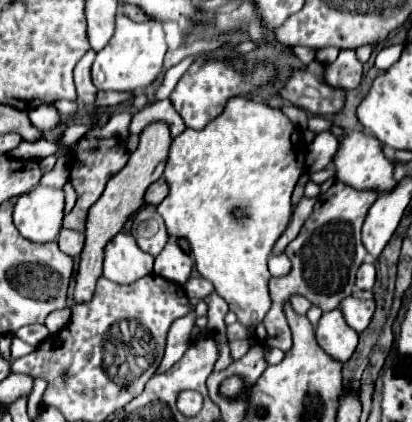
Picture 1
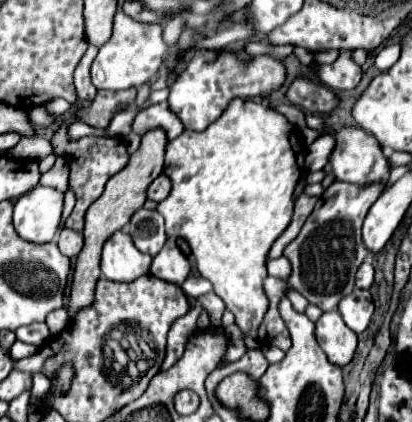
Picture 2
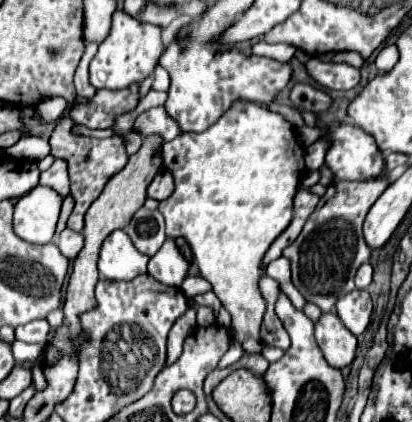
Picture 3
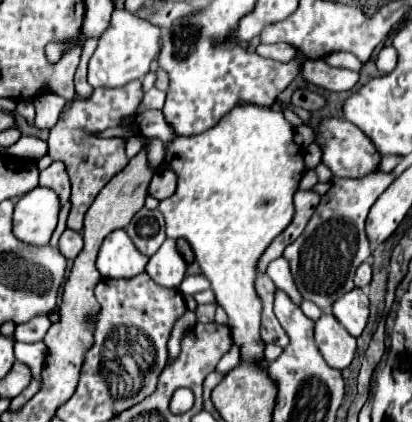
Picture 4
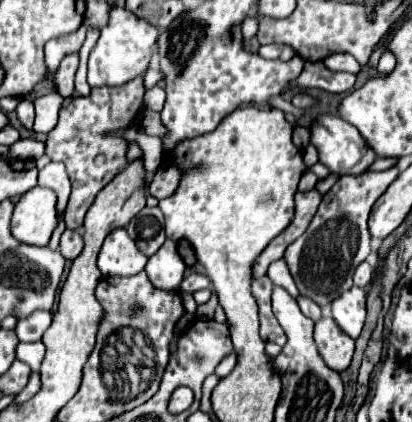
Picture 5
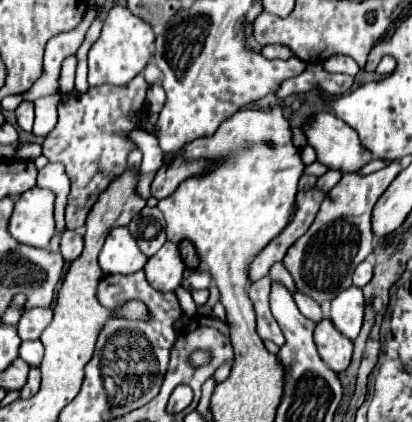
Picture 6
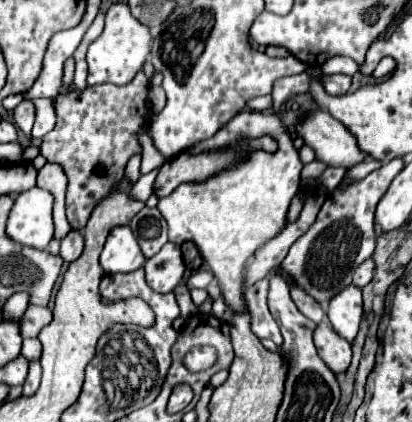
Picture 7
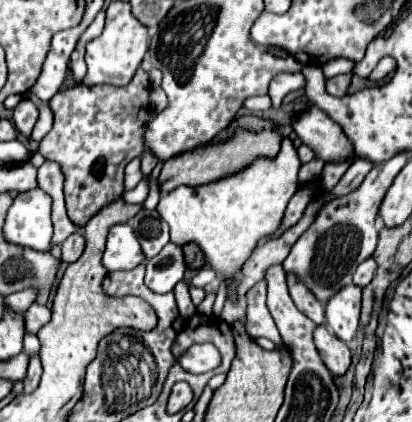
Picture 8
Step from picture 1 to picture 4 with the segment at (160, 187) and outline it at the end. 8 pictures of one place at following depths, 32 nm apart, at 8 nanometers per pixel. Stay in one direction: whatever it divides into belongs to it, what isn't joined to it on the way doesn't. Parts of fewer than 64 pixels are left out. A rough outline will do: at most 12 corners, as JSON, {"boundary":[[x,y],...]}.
{"boundary":[[160,166],[148,186],[156,200],[172,196],[176,174]]}

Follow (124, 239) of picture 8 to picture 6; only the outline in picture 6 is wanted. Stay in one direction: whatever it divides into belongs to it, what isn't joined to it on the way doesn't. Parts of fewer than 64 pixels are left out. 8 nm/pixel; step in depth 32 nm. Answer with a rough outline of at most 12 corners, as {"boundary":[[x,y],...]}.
{"boundary":[[114,228],[98,256],[104,274],[134,274],[146,256],[128,228]]}

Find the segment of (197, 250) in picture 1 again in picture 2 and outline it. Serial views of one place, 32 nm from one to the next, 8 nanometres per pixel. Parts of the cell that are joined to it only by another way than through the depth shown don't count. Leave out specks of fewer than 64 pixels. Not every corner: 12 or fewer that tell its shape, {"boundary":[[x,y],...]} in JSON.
{"boundary":[[234,98],[166,148],[156,210],[248,348],[306,150]]}

